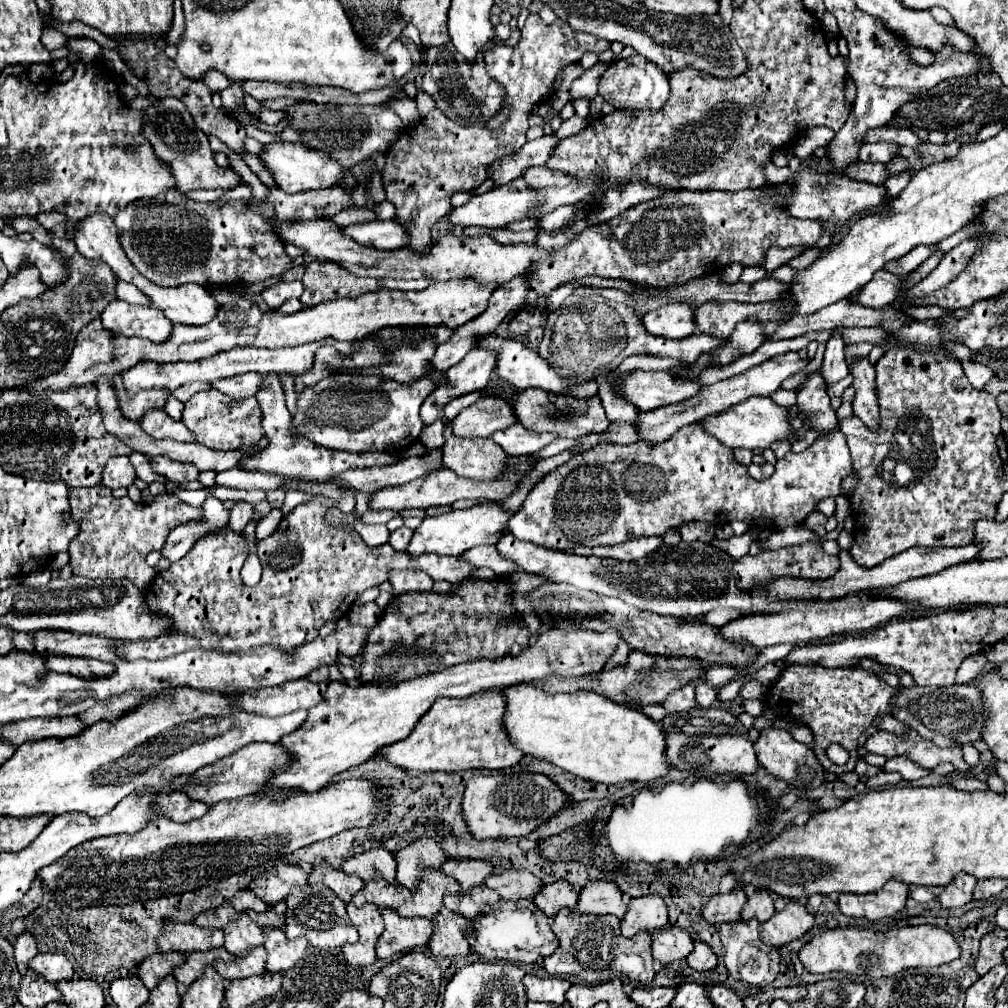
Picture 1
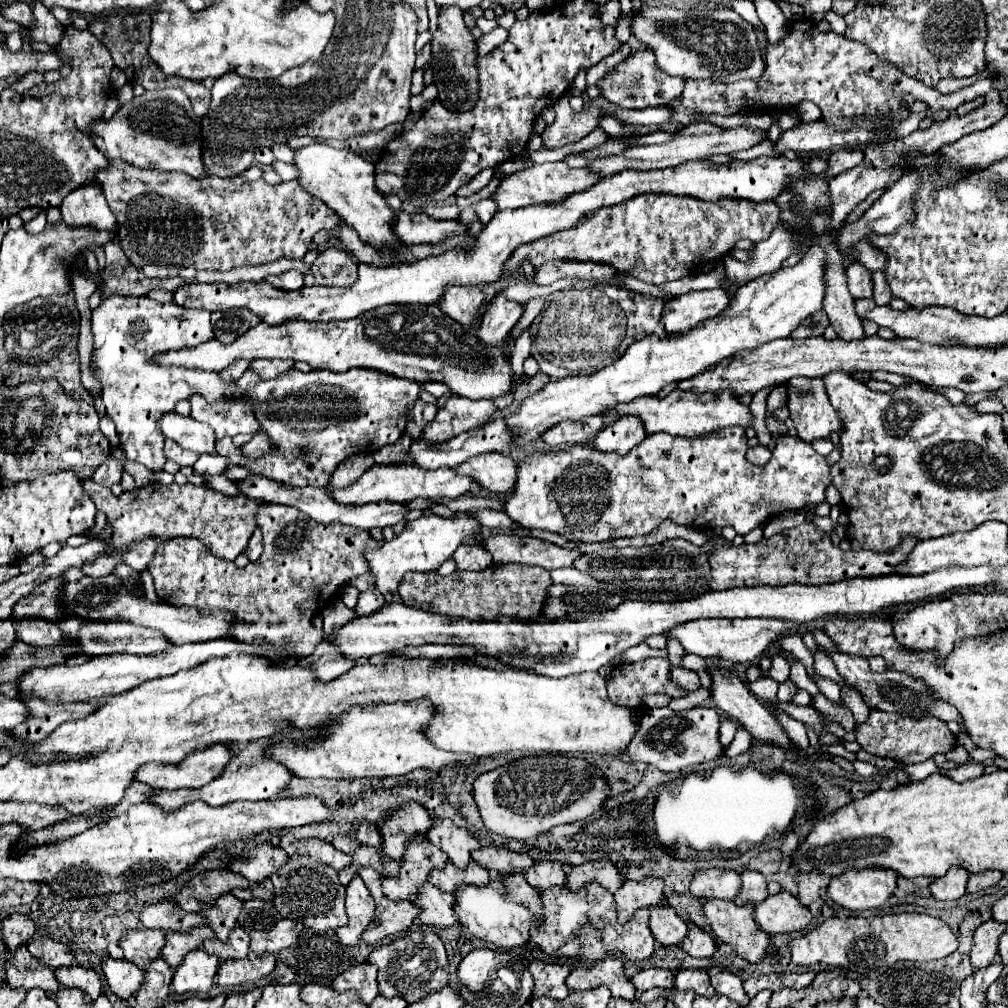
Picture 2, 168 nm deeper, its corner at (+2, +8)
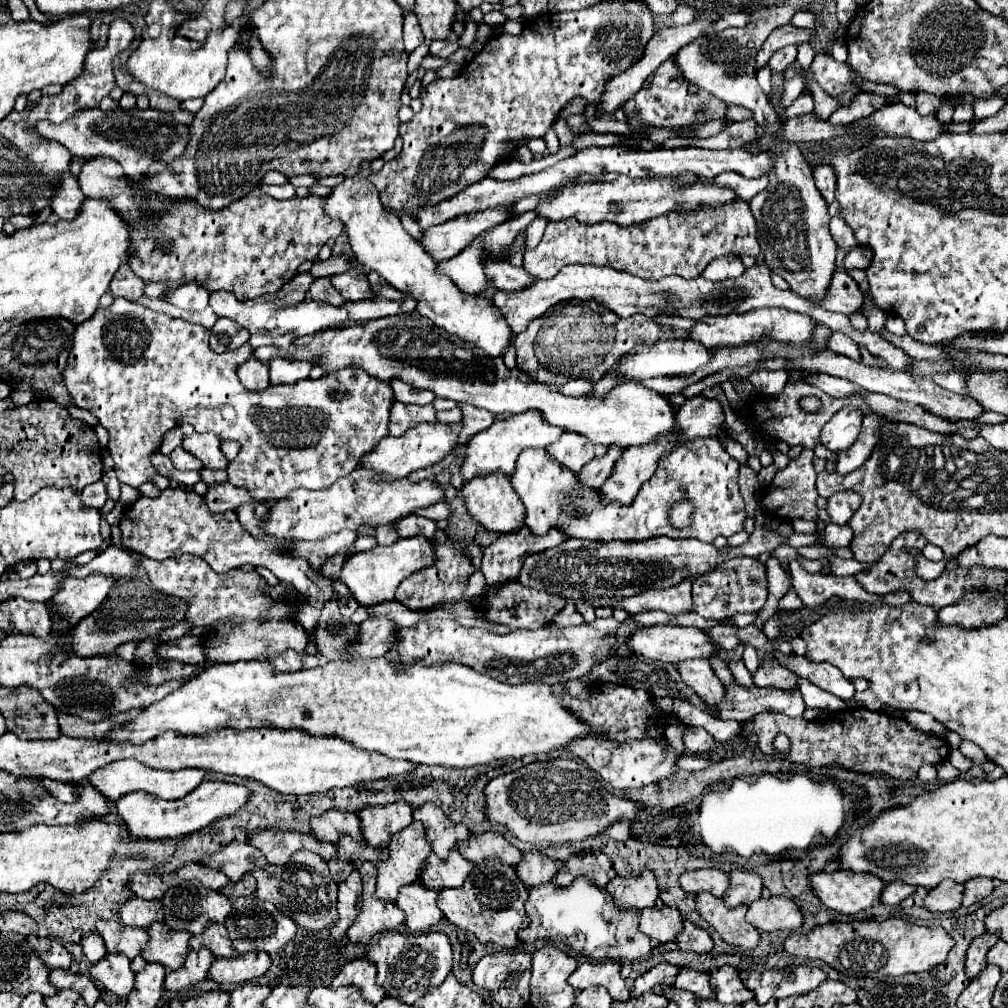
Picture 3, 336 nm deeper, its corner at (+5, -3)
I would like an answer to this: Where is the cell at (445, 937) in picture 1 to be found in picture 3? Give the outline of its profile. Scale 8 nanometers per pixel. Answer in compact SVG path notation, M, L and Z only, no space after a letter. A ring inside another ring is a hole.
M410 883L402 887L396 905L406 915L406 927L412 933L426 933L442 919L438 909L438 893L422 887L422 883Z

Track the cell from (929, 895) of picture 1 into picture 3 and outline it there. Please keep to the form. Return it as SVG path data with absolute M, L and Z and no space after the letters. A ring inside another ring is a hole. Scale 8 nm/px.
M888 883L886 889L882 891L882 903L886 905L898 905L906 897L910 897L916 891L916 887L906 885L906 883Z

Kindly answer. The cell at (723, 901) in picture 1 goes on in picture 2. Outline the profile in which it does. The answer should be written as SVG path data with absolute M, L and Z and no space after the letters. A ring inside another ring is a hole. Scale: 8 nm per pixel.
M709 868L709 870L697 870L689 886L695 898L735 900L735 896L741 890L741 878L735 870Z

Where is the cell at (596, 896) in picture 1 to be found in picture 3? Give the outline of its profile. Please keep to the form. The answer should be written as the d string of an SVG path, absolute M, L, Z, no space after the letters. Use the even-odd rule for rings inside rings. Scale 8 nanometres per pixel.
M584 853L578 857L570 857L558 871L556 875L556 885L560 887L568 887L576 877L586 877L588 881L592 881L598 887L606 887L606 883L610 881L610 869L612 869L612 861L608 855L602 853Z

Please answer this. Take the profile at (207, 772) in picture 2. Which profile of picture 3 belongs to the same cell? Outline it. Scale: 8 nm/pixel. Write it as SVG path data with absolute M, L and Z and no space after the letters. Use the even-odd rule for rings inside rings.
M122 759L118 763L110 763L110 767L104 767L102 771L94 771L94 775L88 777L88 781L108 799L120 799L134 791L146 791L160 799L182 799L190 791L194 791L204 779L206 779L206 771L202 771L202 769L180 769L174 773L158 771L158 769L150 769L142 763L138 763L136 759Z

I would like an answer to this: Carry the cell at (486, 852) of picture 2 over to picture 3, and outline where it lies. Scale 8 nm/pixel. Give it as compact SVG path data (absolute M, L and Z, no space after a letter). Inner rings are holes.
M482 833L482 835L472 835L468 843L462 843L460 855L464 859L470 859L472 863L484 863L498 859L504 865L516 867L522 861L522 853L510 845L500 833Z

